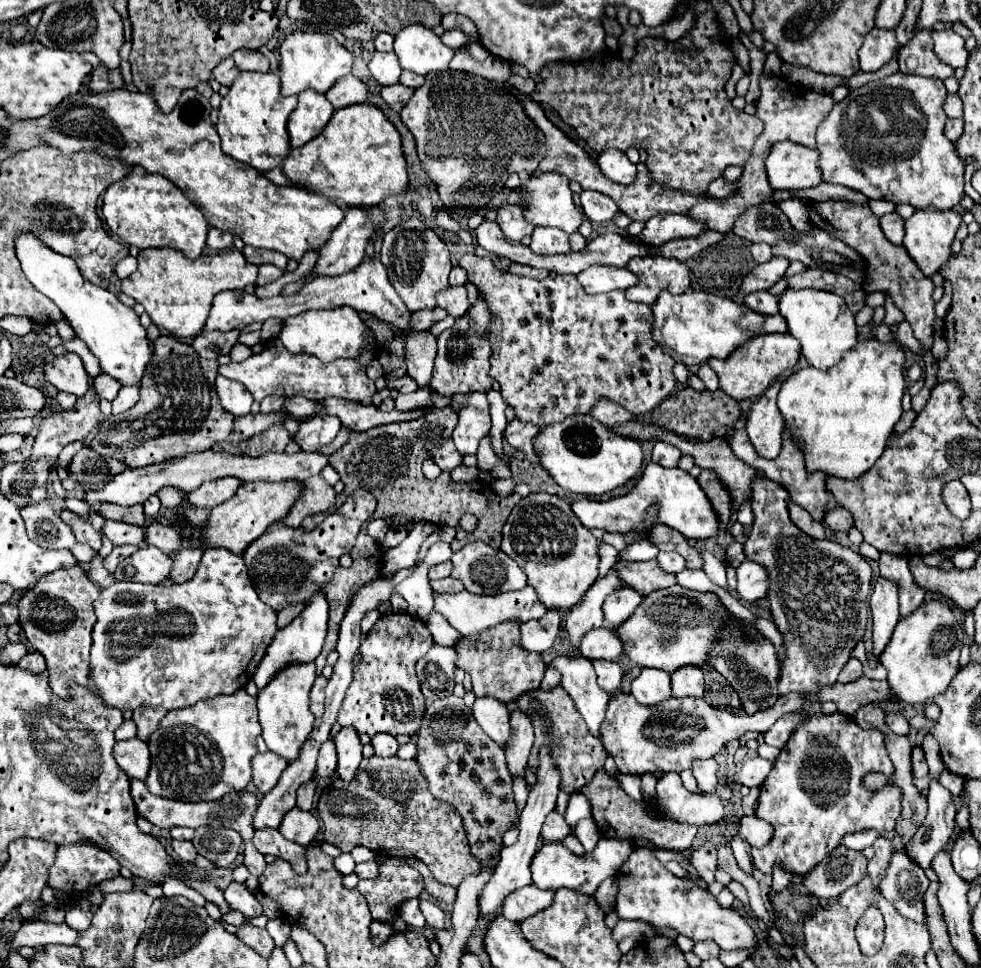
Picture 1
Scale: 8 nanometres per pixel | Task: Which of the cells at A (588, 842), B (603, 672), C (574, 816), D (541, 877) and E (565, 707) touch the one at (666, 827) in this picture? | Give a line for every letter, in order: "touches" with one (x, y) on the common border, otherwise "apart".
A: touches (597, 826)
B: apart
C: touches (588, 801)
D: touches (617, 837)
E: touches (591, 779)

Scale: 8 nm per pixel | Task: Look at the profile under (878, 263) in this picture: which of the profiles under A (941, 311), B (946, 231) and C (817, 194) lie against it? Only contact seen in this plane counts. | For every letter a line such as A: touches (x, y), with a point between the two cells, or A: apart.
A: touches (934, 310)
B: touches (914, 261)
C: touches (840, 198)

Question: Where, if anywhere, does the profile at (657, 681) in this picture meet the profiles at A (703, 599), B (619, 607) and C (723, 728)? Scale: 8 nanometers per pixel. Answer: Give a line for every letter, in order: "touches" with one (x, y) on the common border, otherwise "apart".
A: touches (658, 669)
B: apart
C: touches (647, 705)

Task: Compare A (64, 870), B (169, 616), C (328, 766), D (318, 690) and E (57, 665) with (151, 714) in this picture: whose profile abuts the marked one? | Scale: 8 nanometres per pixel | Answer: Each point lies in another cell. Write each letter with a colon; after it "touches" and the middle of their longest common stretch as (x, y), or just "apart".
A: apart
B: touches (151, 706)
C: apart
D: apart
E: apart

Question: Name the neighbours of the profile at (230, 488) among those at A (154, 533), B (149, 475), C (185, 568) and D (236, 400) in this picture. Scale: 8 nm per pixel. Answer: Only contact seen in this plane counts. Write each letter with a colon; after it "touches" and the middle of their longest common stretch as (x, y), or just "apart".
A: apart
B: touches (216, 479)
C: apart
D: apart

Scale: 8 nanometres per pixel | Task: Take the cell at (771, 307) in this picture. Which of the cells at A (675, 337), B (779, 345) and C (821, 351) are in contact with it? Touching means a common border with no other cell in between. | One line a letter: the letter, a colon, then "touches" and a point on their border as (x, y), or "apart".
A: touches (756, 311)
B: apart
C: touches (778, 304)

